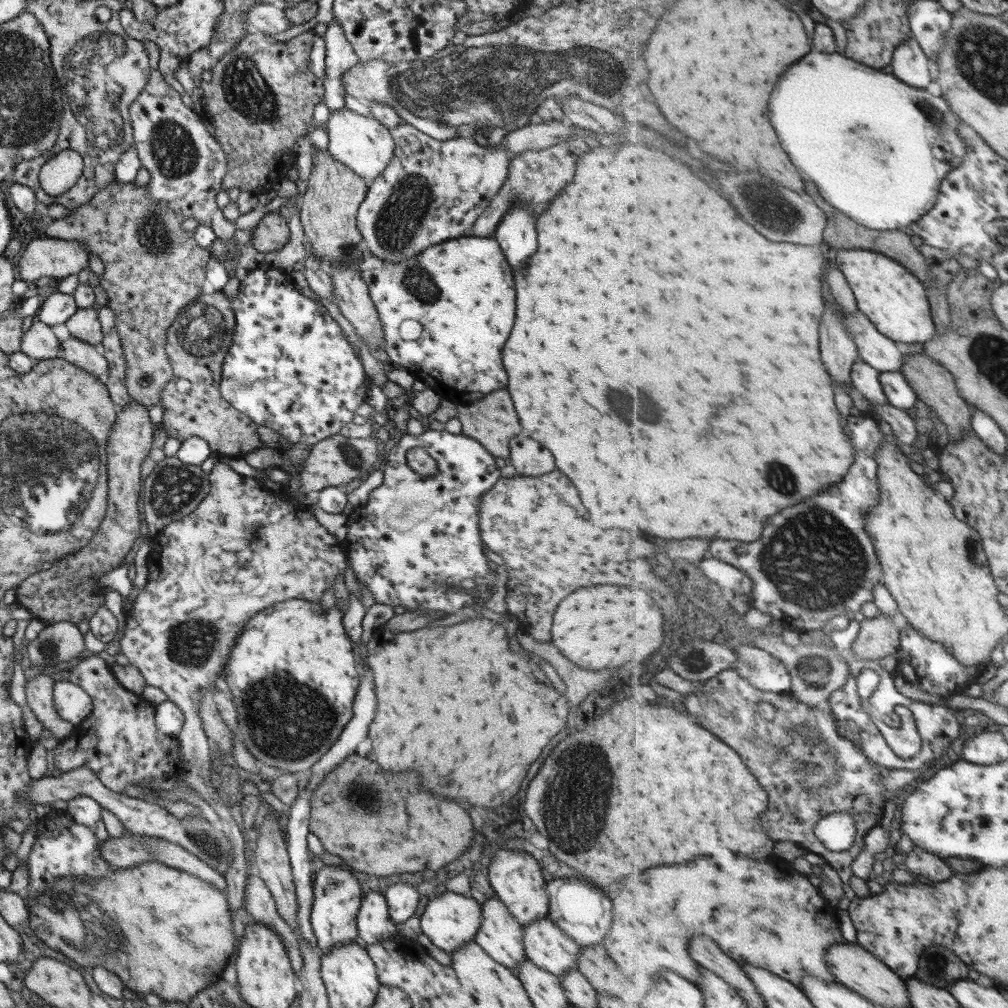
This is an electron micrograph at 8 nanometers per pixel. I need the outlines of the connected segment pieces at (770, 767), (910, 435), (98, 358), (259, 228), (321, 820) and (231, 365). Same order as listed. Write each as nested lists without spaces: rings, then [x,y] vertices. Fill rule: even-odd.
[[[727,678],[723,680],[723,686],[717,688],[713,682],[703,682],[703,686],[693,693],[685,695],[685,700],[681,709],[684,712],[694,715],[705,730],[715,734],[720,740],[725,740],[733,750],[743,757],[743,762],[751,766],[759,782],[769,792],[770,804],[768,811],[765,812],[768,821],[765,830],[767,834],[778,841],[796,842],[808,852],[819,853],[828,864],[839,874],[841,881],[850,884],[855,878],[854,860],[866,850],[867,834],[876,826],[880,825],[883,818],[883,806],[887,799],[883,794],[884,784],[882,780],[887,778],[891,770],[877,764],[871,760],[853,739],[847,738],[840,732],[839,719],[835,718],[833,712],[827,707],[810,707],[790,692],[788,694],[768,693],[761,691],[751,684],[747,688],[747,680],[741,682],[741,688],[735,688],[735,682]],[[769,702],[776,708],[776,721],[769,721],[760,717],[757,704]],[[834,812],[853,813],[857,821],[857,836],[854,845],[849,850],[833,852],[829,850],[815,834],[815,828],[819,826],[819,821],[827,816],[827,813]]]
[[[875,403],[873,406],[877,416],[891,426],[900,442],[913,445],[913,442],[917,440],[917,426],[915,426],[915,419],[908,411],[897,408],[891,403],[886,405]]]
[[[73,337],[61,341],[61,358],[101,381],[105,380],[108,373],[107,361],[101,351]]]
[[[285,212],[265,214],[252,230],[250,245],[261,254],[281,248],[290,239],[288,223]]]
[[[353,753],[347,756],[314,788],[309,801],[310,815],[308,832],[313,833],[329,854],[339,856],[345,866],[349,865],[357,872],[368,875],[387,876],[393,872],[414,872],[422,870],[436,871],[445,865],[451,865],[463,850],[471,844],[471,820],[467,812],[459,810],[455,802],[443,800],[425,792],[419,786],[417,774],[387,774],[373,760],[361,758]]]
[[[258,267],[250,270],[244,277],[244,280],[239,282],[236,297],[232,300],[232,311],[235,326],[231,345],[221,365],[218,389],[220,395],[235,410],[245,414],[257,426],[271,428],[276,434],[283,436],[287,440],[287,445],[281,447],[282,450],[288,450],[294,444],[302,444],[308,451],[314,444],[317,444],[320,440],[332,434],[337,434],[341,426],[345,426],[347,422],[351,422],[355,408],[366,400],[365,397],[370,383],[364,375],[360,360],[356,352],[351,348],[351,344],[346,339],[342,328],[329,316],[326,309],[323,309],[320,304],[316,304],[313,300],[308,299],[293,287],[292,279],[286,271],[275,268],[271,270],[259,270]]]

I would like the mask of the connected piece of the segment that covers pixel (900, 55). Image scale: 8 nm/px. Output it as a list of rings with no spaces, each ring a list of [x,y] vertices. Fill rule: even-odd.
[[[909,37],[907,42],[897,46],[892,68],[893,74],[909,86],[924,89],[933,80],[931,70],[929,70],[928,54],[915,37]]]

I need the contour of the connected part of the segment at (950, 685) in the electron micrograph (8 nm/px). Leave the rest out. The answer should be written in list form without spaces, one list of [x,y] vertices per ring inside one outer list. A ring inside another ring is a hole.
[[[907,623],[901,628],[900,648],[897,653],[898,671],[905,681],[917,690],[936,694],[940,698],[963,692],[969,684],[989,673],[981,666],[965,666],[943,643],[928,639],[921,631]]]

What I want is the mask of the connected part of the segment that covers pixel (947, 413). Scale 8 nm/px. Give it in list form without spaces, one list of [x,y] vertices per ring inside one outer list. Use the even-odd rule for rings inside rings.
[[[904,353],[902,367],[902,373],[906,375],[910,385],[914,387],[918,398],[934,410],[940,420],[946,425],[951,440],[961,438],[963,432],[967,432],[967,430],[972,428],[974,406],[962,397],[959,390],[957,390],[953,374],[945,366],[942,366],[941,363],[938,363],[925,353]]]

